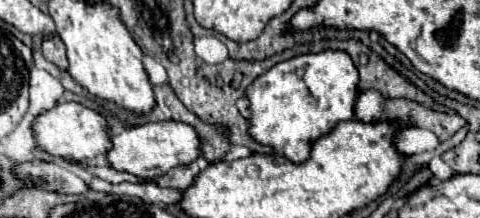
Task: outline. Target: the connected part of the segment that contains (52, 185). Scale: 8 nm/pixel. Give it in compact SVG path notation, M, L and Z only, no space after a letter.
M26 162L18 166L18 172L22 176L42 176L46 182L40 186L48 192L64 192L64 194L84 194L88 190L86 182L80 180L78 176L74 176L70 170L66 170L64 166L58 166L54 162L48 164L34 164L34 162Z

